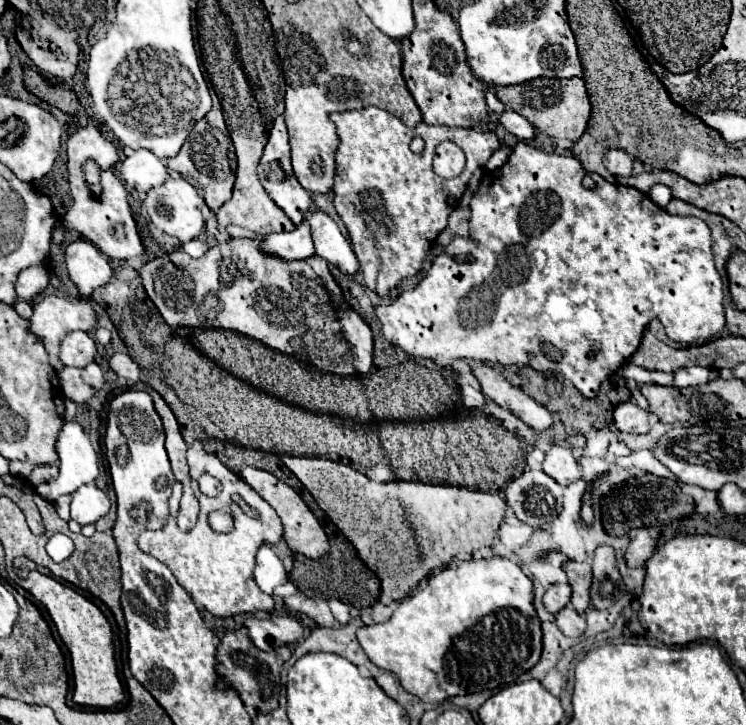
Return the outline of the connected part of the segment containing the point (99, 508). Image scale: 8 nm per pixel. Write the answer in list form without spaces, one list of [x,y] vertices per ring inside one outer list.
[[[84,484],[72,494],[70,518],[80,526],[96,524],[110,512],[110,498],[96,484]]]

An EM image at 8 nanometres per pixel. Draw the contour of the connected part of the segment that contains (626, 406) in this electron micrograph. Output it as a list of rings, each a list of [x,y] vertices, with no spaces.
[[[622,402],[614,410],[614,426],[620,432],[642,434],[650,430],[650,412],[640,408],[636,402]]]

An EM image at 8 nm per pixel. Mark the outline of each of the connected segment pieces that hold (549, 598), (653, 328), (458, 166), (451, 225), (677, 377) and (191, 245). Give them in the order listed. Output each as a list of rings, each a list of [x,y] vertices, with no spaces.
[[[564,582],[564,584],[554,584],[546,590],[544,594],[544,604],[546,608],[552,612],[552,614],[558,614],[568,602],[570,602],[570,584]]]
[[[654,318],[652,322],[650,322],[650,326],[648,326],[648,330],[658,338],[658,340],[662,340],[662,342],[666,342],[666,344],[670,344],[670,346],[674,346],[674,342],[666,336],[666,332],[664,332],[664,328],[662,328],[662,322],[658,320],[658,318]]]
[[[442,142],[436,148],[432,166],[434,166],[434,172],[442,178],[456,178],[464,170],[464,152],[452,142]]]
[[[456,208],[448,218],[448,226],[438,234],[438,244],[448,246],[454,236],[468,236],[468,220],[470,220],[470,210]]]
[[[690,366],[690,368],[680,368],[674,372],[674,382],[672,386],[676,388],[686,388],[686,386],[698,386],[702,382],[710,382],[720,376],[718,368],[706,368],[706,366]]]
[[[195,239],[188,243],[182,243],[178,249],[184,250],[193,258],[200,258],[203,256],[200,253],[204,254],[208,249],[208,245],[206,241],[202,242],[199,239]]]

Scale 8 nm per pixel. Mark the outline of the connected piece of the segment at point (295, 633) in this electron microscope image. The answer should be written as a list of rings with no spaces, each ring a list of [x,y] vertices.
[[[272,616],[270,620],[248,618],[244,626],[250,630],[252,642],[266,652],[284,644],[294,644],[304,636],[304,628],[294,616]]]

